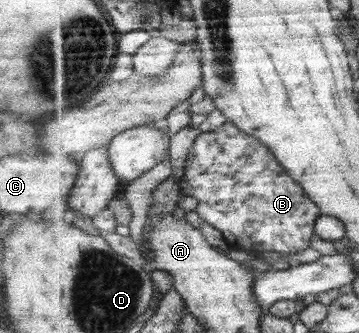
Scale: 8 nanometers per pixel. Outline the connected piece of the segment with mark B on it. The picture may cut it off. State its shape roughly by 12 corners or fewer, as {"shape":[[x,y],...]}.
{"shape":[[196,137],[180,190],[228,245],[307,249],[320,207],[256,137]]}

